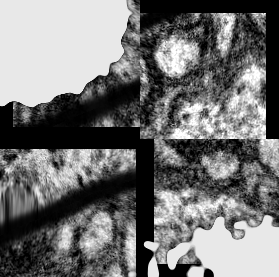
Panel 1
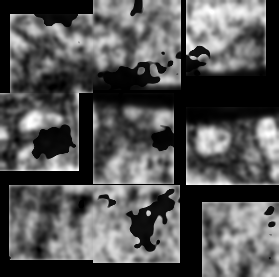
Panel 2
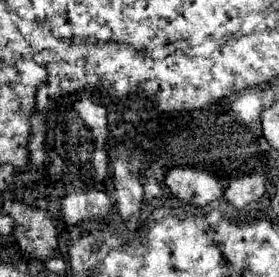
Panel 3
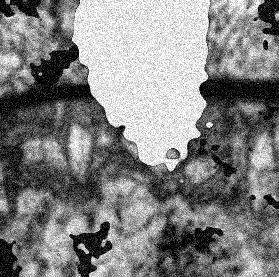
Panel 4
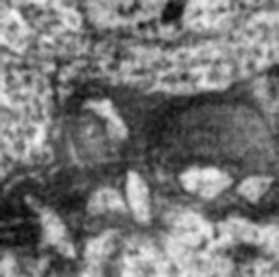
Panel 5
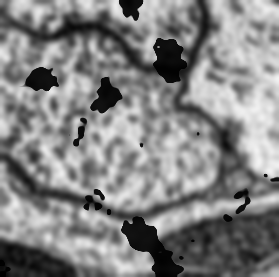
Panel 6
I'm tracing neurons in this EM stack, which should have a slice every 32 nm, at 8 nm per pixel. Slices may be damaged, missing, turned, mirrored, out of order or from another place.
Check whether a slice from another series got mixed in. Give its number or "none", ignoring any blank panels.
6

